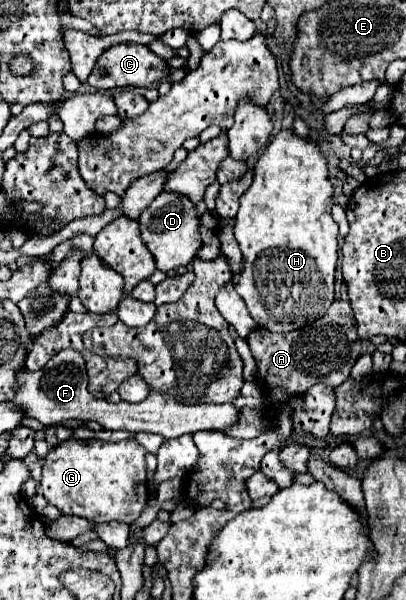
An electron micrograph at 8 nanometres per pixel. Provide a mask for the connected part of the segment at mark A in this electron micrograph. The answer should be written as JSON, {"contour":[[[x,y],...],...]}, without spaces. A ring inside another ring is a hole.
{"contour":[[[333,302],[327,314],[315,324],[293,330],[289,334],[275,334],[265,328],[255,328],[247,336],[247,344],[257,360],[257,378],[265,390],[265,406],[263,408],[241,408],[239,422],[225,430],[233,438],[255,438],[265,432],[265,410],[273,410],[277,406],[287,404],[293,396],[307,392],[313,384],[327,384],[337,388],[349,378],[349,372],[357,358],[361,356],[361,340],[355,332],[355,320],[351,306],[347,302]]]}

